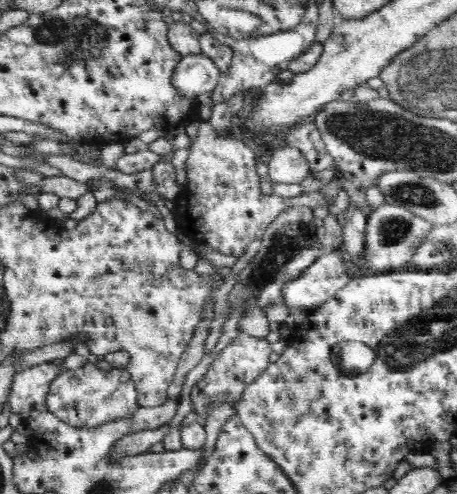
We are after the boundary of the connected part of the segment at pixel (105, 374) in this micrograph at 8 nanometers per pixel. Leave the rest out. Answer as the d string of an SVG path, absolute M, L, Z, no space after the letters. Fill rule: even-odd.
M88 362L82 368L60 373L51 382L46 404L51 413L54 413L61 421L78 427L103 425L105 421L111 421L112 418L117 417L132 417L139 408L136 385L126 368L103 371L96 364Z

